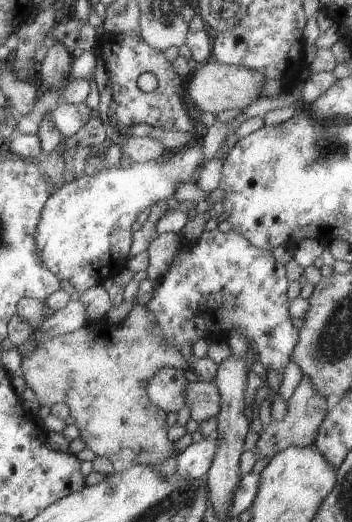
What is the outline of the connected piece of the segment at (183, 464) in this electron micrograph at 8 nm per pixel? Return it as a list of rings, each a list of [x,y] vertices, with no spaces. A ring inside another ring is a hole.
[[[217,432],[203,441],[192,443],[177,456],[177,474],[190,480],[204,479],[216,452]]]

